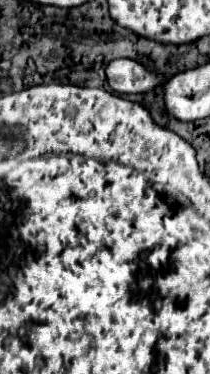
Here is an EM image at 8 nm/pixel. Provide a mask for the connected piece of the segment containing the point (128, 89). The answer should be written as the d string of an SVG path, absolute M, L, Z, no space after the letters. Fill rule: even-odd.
M129 58L109 62L105 72L107 72L107 84L121 94L141 94L165 82L165 78L149 74L139 62L133 62Z

